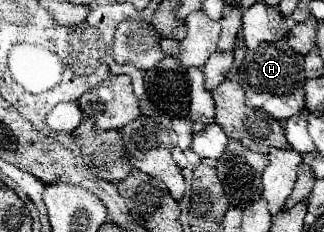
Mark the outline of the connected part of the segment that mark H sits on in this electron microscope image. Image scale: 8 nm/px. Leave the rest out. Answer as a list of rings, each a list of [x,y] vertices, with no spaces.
[[[285,40],[261,44],[259,48],[247,52],[237,78],[245,90],[245,102],[249,108],[259,108],[269,112],[277,120],[287,120],[289,116],[299,114],[305,108],[305,68],[303,56],[297,54]]]

